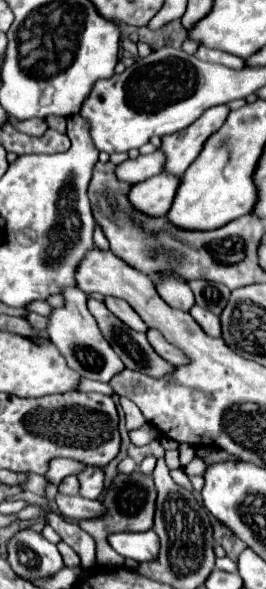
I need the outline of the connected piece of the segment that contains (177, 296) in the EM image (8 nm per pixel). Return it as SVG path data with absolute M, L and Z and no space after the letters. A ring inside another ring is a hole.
M156 280L156 290L162 296L162 300L178 310L188 312L194 306L194 296L192 290L186 286L188 282L184 280Z

